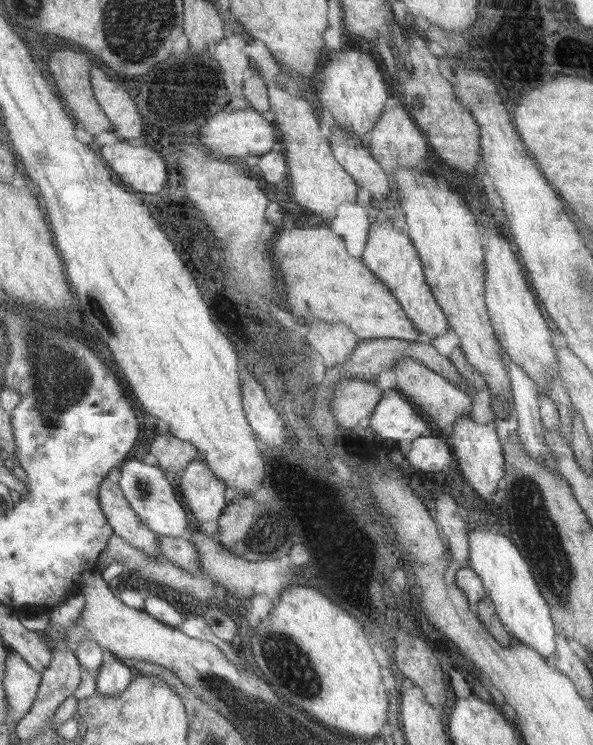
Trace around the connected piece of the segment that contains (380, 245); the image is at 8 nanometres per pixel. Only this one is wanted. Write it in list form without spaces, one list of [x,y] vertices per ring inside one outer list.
[[[383,218],[381,224],[373,224],[369,228],[369,240],[363,252],[363,264],[395,294],[397,302],[407,310],[409,318],[413,320],[419,334],[425,334],[427,338],[435,340],[437,336],[443,336],[451,322],[447,320],[447,314],[443,308],[439,308],[439,302],[435,294],[431,292],[431,286],[427,284],[427,274],[423,268],[423,258],[419,256],[419,248],[413,244],[413,240],[405,234],[401,234],[399,228],[391,224],[391,220]]]

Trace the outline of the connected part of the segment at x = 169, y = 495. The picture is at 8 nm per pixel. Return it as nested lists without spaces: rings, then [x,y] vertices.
[[[129,458],[121,468],[121,488],[127,496],[127,500],[131,502],[131,506],[135,508],[135,512],[143,518],[143,522],[155,530],[159,536],[169,536],[169,538],[187,538],[187,534],[191,532],[187,516],[189,510],[179,502],[171,480],[167,478],[165,470],[159,466],[149,466],[141,460],[133,460]]]

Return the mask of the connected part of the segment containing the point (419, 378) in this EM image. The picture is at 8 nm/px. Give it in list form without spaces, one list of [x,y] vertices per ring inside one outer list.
[[[405,356],[399,360],[399,364],[395,366],[393,372],[397,374],[397,386],[395,388],[399,392],[403,392],[413,404],[417,404],[431,418],[431,424],[435,424],[441,432],[453,436],[457,422],[461,418],[467,418],[473,414],[473,400],[471,400],[473,396],[469,392],[465,392],[461,386],[453,384],[449,378],[427,368],[423,362],[419,362],[411,356]]]

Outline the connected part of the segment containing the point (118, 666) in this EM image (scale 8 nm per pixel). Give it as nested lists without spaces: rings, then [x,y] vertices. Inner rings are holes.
[[[115,656],[103,664],[101,672],[97,674],[97,694],[99,696],[117,696],[125,694],[135,680],[135,668],[131,662],[123,662]]]

